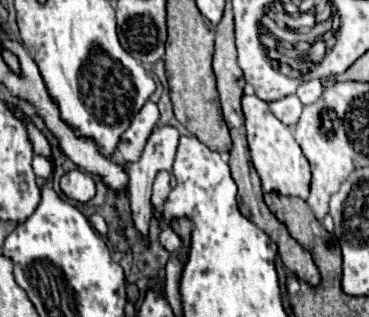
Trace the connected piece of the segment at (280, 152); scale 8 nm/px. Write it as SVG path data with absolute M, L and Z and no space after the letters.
M243 95L243 114L251 160L261 176L263 192L279 192L285 196L299 196L305 200L310 193L311 169L299 144L293 138L291 128L281 124L281 120L277 120L273 112L269 112L269 104L256 95Z

